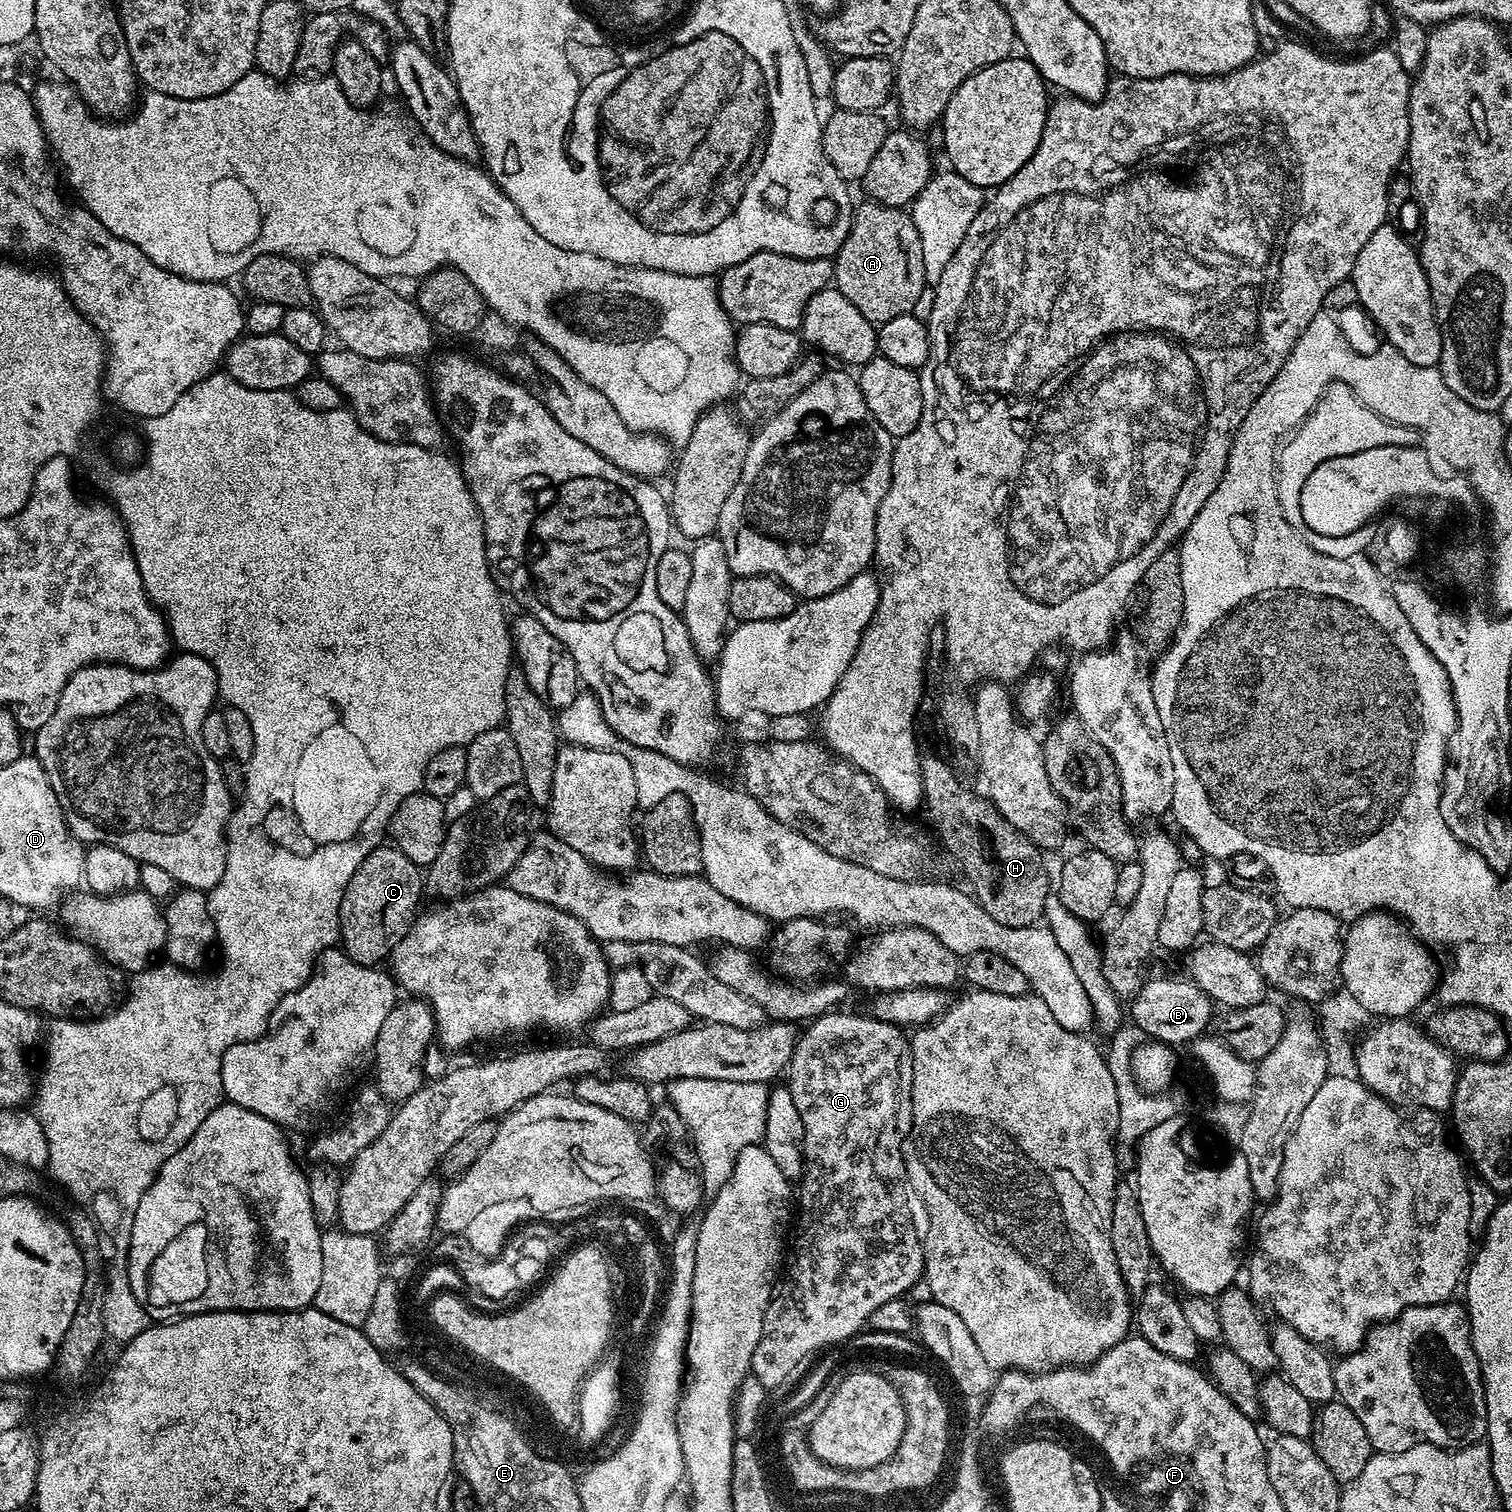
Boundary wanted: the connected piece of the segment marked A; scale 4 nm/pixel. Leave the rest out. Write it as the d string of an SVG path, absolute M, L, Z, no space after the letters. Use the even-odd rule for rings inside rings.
M865 202L852 213L852 225L848 237L837 250L832 274L834 287L847 298L868 321L874 325L890 322L890 318L909 315L912 308L920 300L920 295L926 292L922 262L922 244L919 242L918 230L911 215L904 208L887 208L885 205Z

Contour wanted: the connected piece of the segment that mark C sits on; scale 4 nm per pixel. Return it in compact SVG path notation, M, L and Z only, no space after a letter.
M394 846L375 848L344 887L339 938L344 953L354 962L369 966L379 965L379 960L387 961L416 919L421 907L420 891L423 893L425 888L421 865L410 862Z

